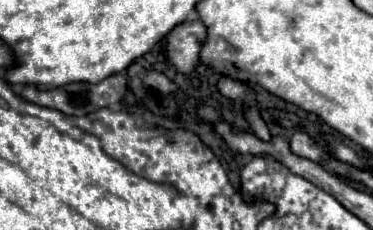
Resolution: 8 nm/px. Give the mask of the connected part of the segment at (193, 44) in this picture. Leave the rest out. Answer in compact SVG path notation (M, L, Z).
M185 20L167 36L167 54L177 72L191 74L199 64L199 50L207 38L207 28L201 20Z

